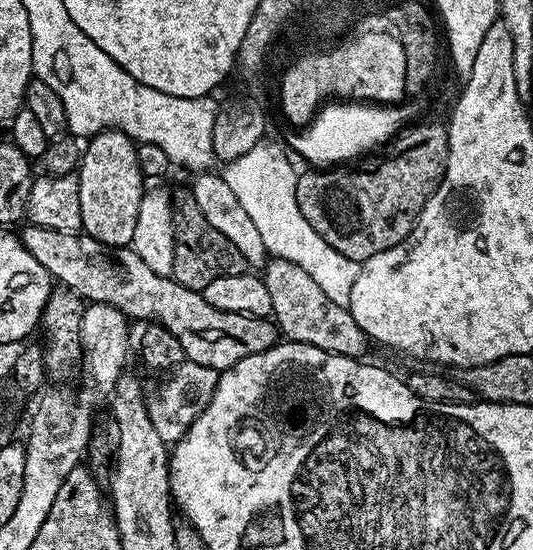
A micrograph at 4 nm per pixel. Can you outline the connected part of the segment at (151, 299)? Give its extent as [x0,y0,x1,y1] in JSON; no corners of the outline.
[19,223,279,370]

